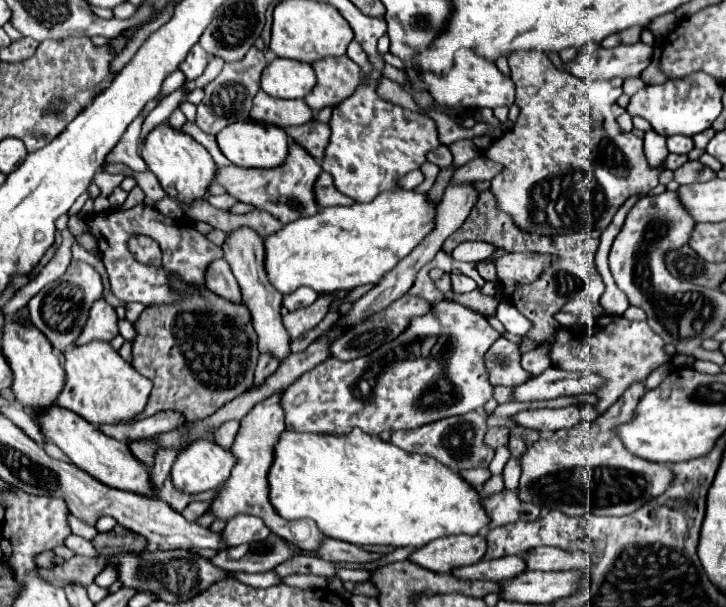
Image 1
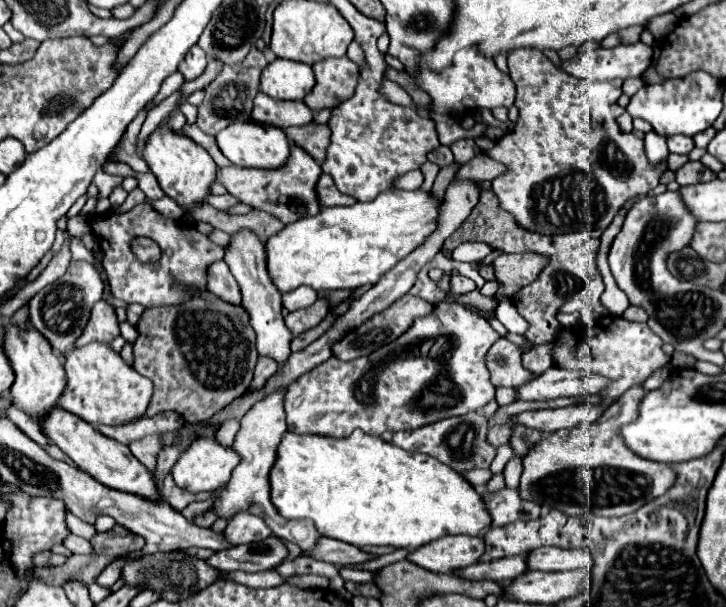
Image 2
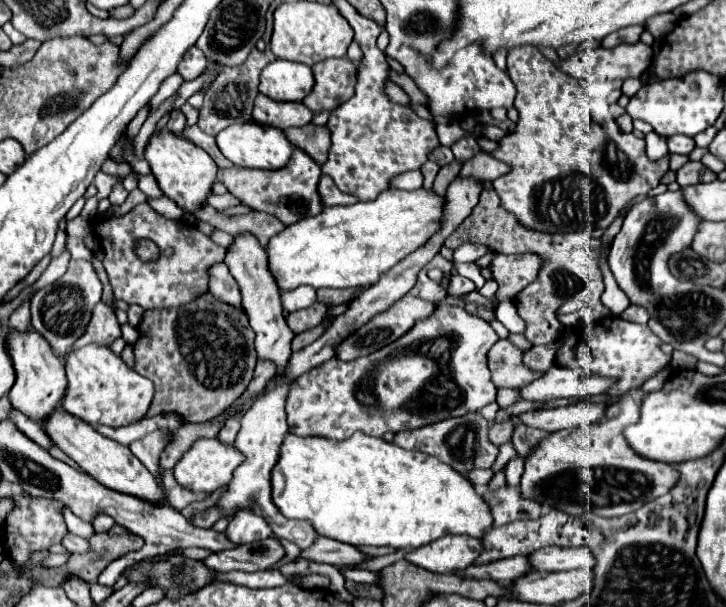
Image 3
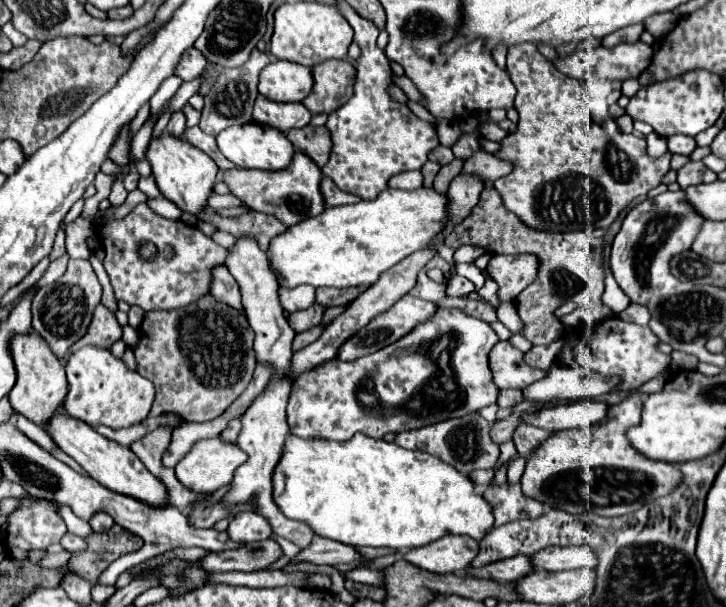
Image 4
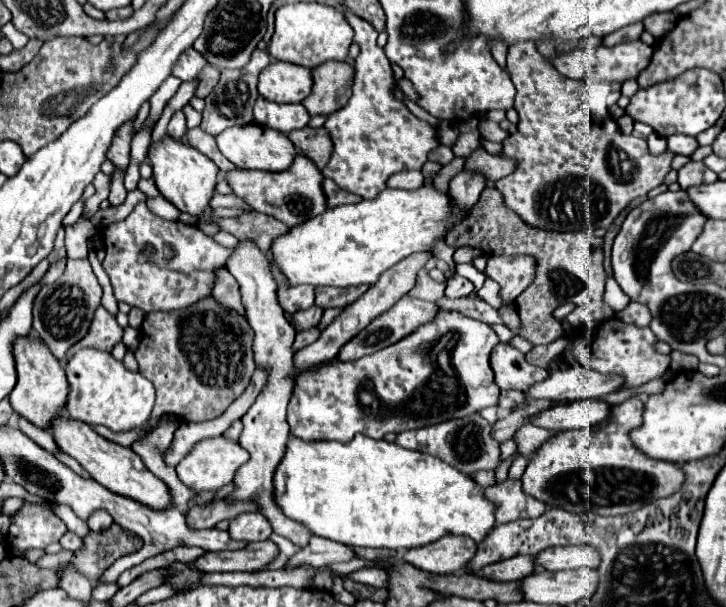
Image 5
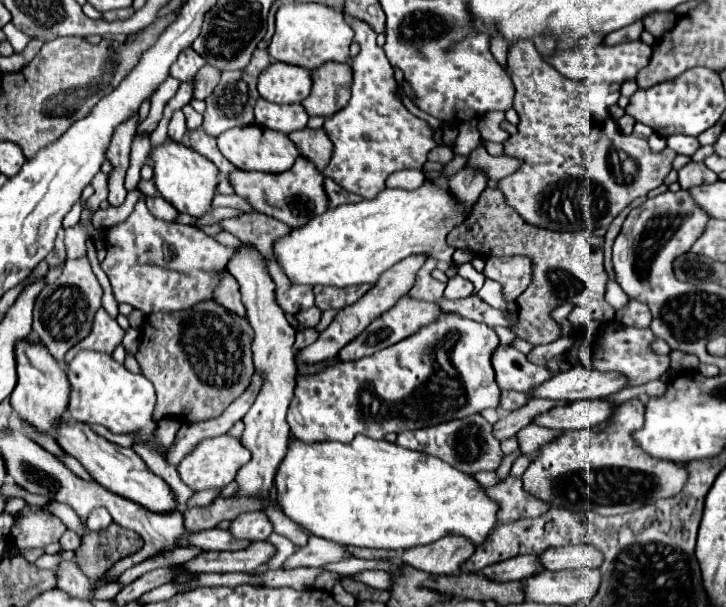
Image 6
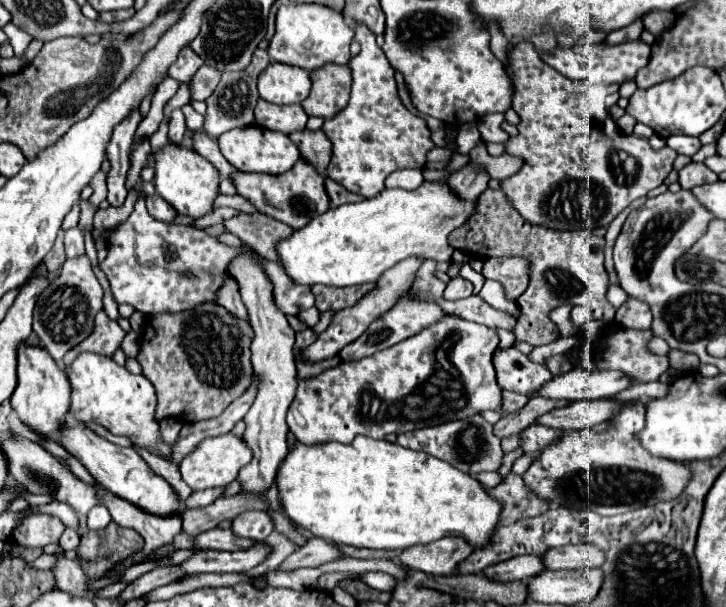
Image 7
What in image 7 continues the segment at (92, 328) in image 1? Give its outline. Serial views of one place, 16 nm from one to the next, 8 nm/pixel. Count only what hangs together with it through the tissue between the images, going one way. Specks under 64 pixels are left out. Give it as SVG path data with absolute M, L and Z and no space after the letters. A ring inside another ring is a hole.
M98 312L96 316L96 326L92 336L88 336L82 344L78 344L76 348L72 348L66 356L64 356L64 364L72 364L72 360L80 354L80 352L96 352L96 354L104 354L104 356L114 356L114 352L120 348L122 340L124 340L126 332L118 326L118 322L110 320L106 316L106 312Z

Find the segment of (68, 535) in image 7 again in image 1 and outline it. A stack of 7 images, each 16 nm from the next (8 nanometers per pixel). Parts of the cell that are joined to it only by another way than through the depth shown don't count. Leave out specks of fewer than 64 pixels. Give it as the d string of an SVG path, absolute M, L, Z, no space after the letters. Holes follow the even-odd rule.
M70 534L64 540L64 546L70 548L72 552L76 552L76 554L82 554L82 556L96 556L96 550L92 548L92 544L88 540L80 538L80 536L74 536L74 534Z

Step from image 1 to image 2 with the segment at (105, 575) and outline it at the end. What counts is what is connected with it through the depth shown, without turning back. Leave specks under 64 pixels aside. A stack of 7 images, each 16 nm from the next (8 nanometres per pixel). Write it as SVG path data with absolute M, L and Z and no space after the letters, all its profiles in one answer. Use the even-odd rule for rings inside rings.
M122 560L112 562L112 564L110 564L110 566L108 566L100 576L98 576L98 580L96 580L96 582L98 582L100 586L108 586L108 588L110 588L110 586L120 578L122 566L124 566L124 562L122 562Z

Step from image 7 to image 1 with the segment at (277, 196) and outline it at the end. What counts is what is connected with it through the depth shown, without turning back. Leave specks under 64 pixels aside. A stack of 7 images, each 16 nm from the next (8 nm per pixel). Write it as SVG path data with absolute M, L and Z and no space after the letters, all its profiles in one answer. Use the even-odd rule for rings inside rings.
M292 142L288 162L282 164L280 168L256 170L256 168L226 166L226 168L218 168L216 182L222 184L226 188L226 192L232 194L236 200L240 200L244 204L252 204L254 208L272 214L282 224L290 224L298 218L314 216L318 212L318 204L316 204L316 196L312 196L312 188L314 188L316 176L320 176L320 172L322 172L320 164L302 146Z

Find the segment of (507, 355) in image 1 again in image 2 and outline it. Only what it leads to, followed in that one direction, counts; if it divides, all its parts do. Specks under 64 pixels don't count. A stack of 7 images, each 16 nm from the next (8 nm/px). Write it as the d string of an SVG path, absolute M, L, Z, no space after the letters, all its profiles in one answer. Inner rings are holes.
M500 338L488 350L486 364L492 374L490 380L496 386L520 388L538 376L522 366L522 350L518 346L514 346L512 342L508 342L506 338Z

